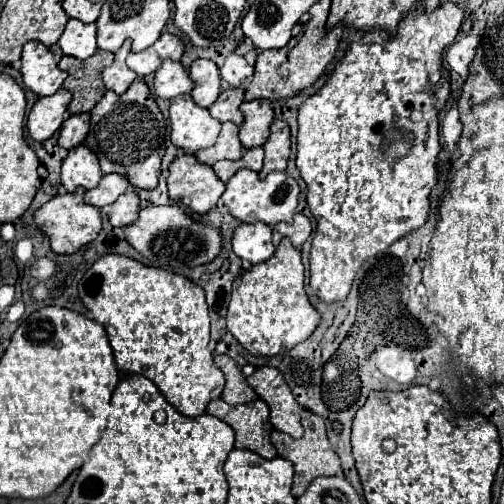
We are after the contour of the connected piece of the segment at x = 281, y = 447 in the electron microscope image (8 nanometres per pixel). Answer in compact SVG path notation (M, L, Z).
M303 411L303 417L301 417L301 425L305 429L303 437L299 439L293 439L289 437L287 433L281 433L281 431L271 431L271 443L275 445L277 453L283 457L283 459L289 459L293 465L295 465L295 477L293 477L293 487L291 487L291 493L295 497L303 495L305 489L309 487L309 483L319 477L319 475L337 475L341 473L341 463L339 463L339 457L335 455L335 451L331 449L329 441L327 441L327 433L325 433L325 423L319 415L311 413L311 411Z

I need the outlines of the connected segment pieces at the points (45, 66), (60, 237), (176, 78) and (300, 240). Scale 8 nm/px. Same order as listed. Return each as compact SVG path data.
M29 41L23 45L21 75L23 83L37 95L53 95L57 89L61 89L67 77L67 73L57 67L49 47L39 41Z
M85 189L75 191L75 193L55 195L53 199L49 199L43 207L35 211L35 223L49 237L53 253L75 253L79 247L91 243L99 235L101 231L99 209L93 205L87 205L83 201L83 193Z
M165 59L165 63L161 63L161 67L155 71L153 89L161 99L175 99L183 93L191 93L193 81L179 61Z
M295 215L293 217L293 223L291 225L287 225L287 233L285 233L289 239L291 239L291 243L299 249L303 243L305 243L305 239L311 235L311 223L309 223L309 219L305 217L305 215Z

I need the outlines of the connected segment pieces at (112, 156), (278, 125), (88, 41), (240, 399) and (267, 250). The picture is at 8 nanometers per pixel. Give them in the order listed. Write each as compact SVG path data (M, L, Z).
M137 79L123 95L107 91L93 107L91 131L85 139L85 145L97 155L103 173L123 175L135 189L155 189L165 153L165 139L165 119L153 101L149 87Z
M273 121L271 125L271 135L265 141L265 163L263 169L259 171L259 177L267 177L271 171L285 171L287 159L291 153L291 141L289 141L289 125L285 121Z
M69 19L61 39L59 47L65 55L73 55L77 59L87 59L95 53L95 23L81 23L79 19Z
M215 355L215 365L223 371L227 383L225 389L221 393L221 399L229 405L239 405L239 403L249 403L253 399L257 399L257 393L247 385L241 369L237 367L237 363L227 357L227 355Z
M241 223L233 233L231 247L239 259L249 261L251 265L263 263L275 253L271 243L271 227L265 223Z

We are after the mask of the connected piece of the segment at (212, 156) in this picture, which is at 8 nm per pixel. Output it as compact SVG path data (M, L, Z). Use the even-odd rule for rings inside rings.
M223 123L221 127L221 133L217 137L217 143L213 147L207 147L207 149L201 149L195 153L197 161L199 163L205 163L205 165L213 165L217 161L223 161L223 159L229 159L229 161L237 161L241 159L243 155L243 145L239 143L239 127L233 125L233 123Z

